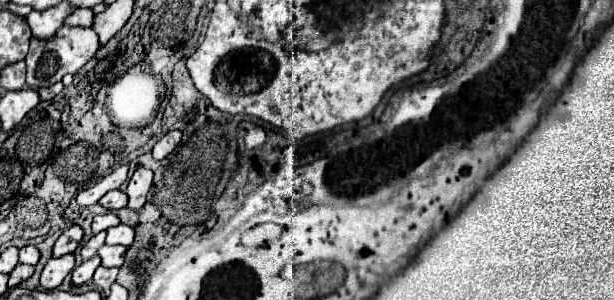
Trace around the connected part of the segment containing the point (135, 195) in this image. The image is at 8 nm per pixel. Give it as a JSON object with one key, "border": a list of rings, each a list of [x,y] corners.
{"border":[[[138,168],[130,182],[128,182],[128,188],[126,188],[126,194],[128,194],[128,208],[132,210],[140,210],[144,204],[146,204],[146,196],[148,196],[148,190],[152,186],[152,170],[146,170],[146,168]]]}

